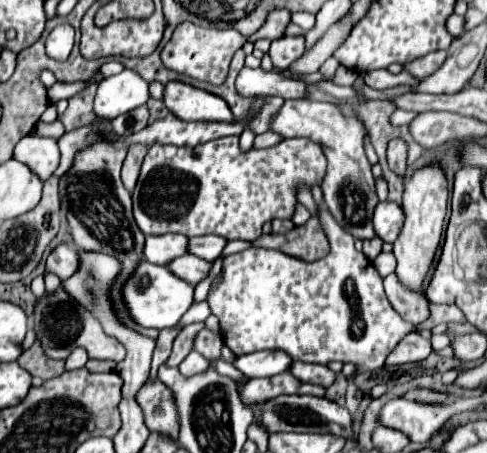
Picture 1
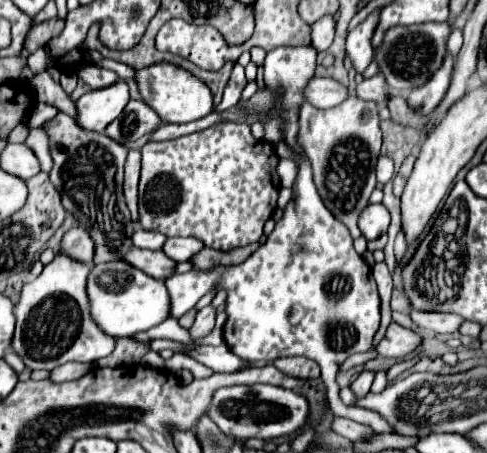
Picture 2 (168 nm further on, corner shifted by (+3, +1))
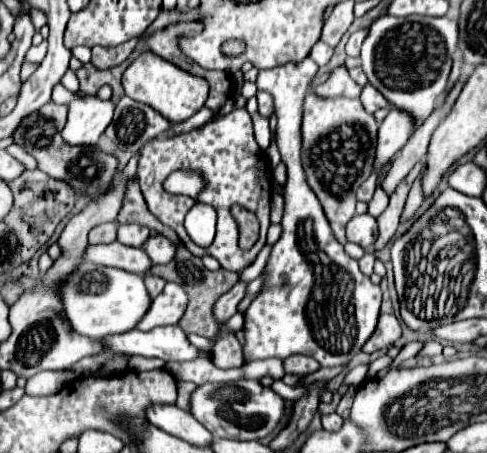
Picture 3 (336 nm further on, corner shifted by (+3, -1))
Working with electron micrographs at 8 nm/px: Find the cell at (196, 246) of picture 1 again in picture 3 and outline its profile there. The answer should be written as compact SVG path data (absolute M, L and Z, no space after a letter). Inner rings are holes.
M161 234L151 236L143 248L155 264L167 264L175 260L175 254L177 254L177 246L167 236L161 236Z

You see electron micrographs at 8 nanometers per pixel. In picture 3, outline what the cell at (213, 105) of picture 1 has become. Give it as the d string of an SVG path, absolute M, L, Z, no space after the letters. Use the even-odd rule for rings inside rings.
M151 52L141 54L125 70L123 88L125 88L125 94L129 98L153 106L153 110L163 114L171 124L173 122L185 122L187 118L191 118L199 108L203 108L207 94L209 94L209 84L205 78L195 76L191 72L185 72L185 70L173 66L171 62L159 58Z

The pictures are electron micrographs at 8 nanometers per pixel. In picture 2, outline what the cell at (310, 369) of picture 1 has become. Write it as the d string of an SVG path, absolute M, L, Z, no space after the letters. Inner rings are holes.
M295 356L295 358L279 358L273 362L275 368L279 368L283 374L287 376L295 376L295 378L319 378L319 366L303 356Z

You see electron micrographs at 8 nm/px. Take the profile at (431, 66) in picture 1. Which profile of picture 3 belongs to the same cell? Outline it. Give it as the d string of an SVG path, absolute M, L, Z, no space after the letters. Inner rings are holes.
M381 16L369 28L369 36L361 48L363 72L395 108L409 112L417 126L433 112L437 96L445 92L451 72L451 56L459 38L457 22L443 16Z

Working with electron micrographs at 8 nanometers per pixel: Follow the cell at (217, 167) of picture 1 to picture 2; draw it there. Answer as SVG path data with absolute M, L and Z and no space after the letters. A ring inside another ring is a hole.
M215 124L207 130L175 140L147 142L141 148L141 154L143 168L139 182L139 214L143 228L157 230L165 236L193 236L207 248L223 252L237 246L247 246L261 238L265 222L277 208L279 156L275 154L275 146L253 138L247 124Z

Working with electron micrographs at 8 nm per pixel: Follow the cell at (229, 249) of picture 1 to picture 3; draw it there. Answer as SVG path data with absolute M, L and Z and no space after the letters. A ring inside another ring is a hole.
M147 274L145 276L145 286L147 286L147 290L149 290L149 296L151 298L155 298L161 290L163 290L163 286L165 286L167 282L163 280L163 278L159 278L159 276L151 276L151 274Z

